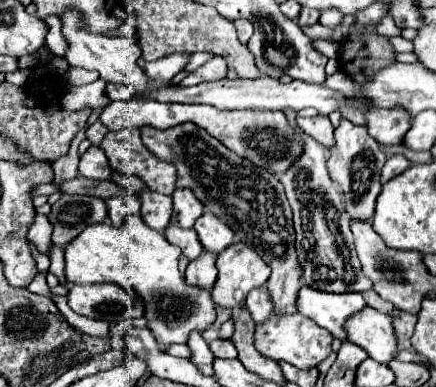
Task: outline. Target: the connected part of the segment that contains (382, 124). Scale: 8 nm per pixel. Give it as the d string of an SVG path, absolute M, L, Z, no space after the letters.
M349 98L351 104L359 104L363 108L369 110L369 134L375 136L375 140L379 144L401 144L407 130L411 128L409 124L409 116L405 110L401 108L393 108L393 110L381 110L381 108L375 108L363 100L357 100L357 98Z

